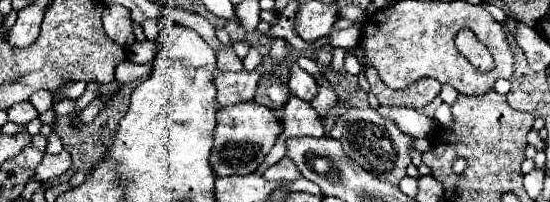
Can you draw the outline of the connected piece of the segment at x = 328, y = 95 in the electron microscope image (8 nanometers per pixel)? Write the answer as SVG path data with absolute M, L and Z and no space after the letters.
M321 75L315 81L317 81L319 89L317 89L317 95L313 97L311 105L319 113L319 117L325 117L327 111L337 103L337 93L335 93L335 89L331 87L331 83L329 83L329 79L325 75Z

